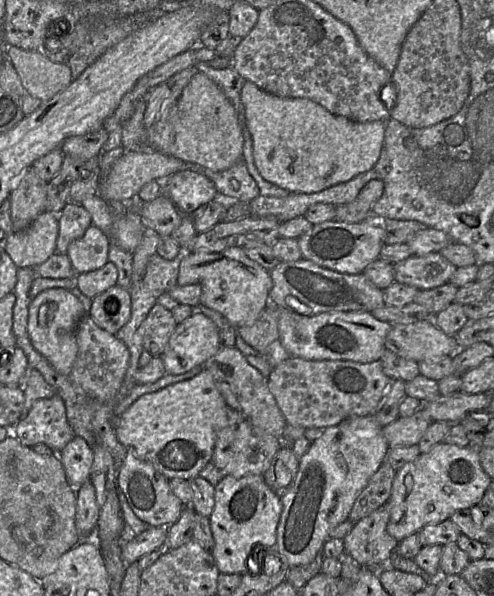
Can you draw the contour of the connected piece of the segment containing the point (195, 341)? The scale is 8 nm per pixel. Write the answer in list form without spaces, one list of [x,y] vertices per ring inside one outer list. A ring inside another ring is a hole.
[[[196,310],[189,318],[177,324],[160,358],[163,360],[167,374],[179,375],[196,366],[203,366],[221,347],[222,344],[215,323],[205,314]]]

